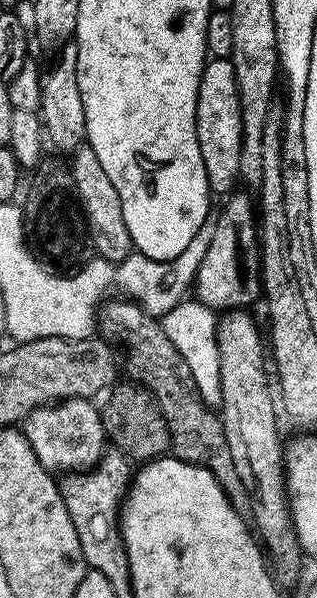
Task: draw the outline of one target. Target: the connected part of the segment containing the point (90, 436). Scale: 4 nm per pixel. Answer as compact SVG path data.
M85 396L60 400L32 410L21 421L21 432L28 438L36 458L40 458L51 474L85 472L93 468L102 459L102 453L107 451L108 437L102 414L97 407L94 409L94 403L93 399Z

